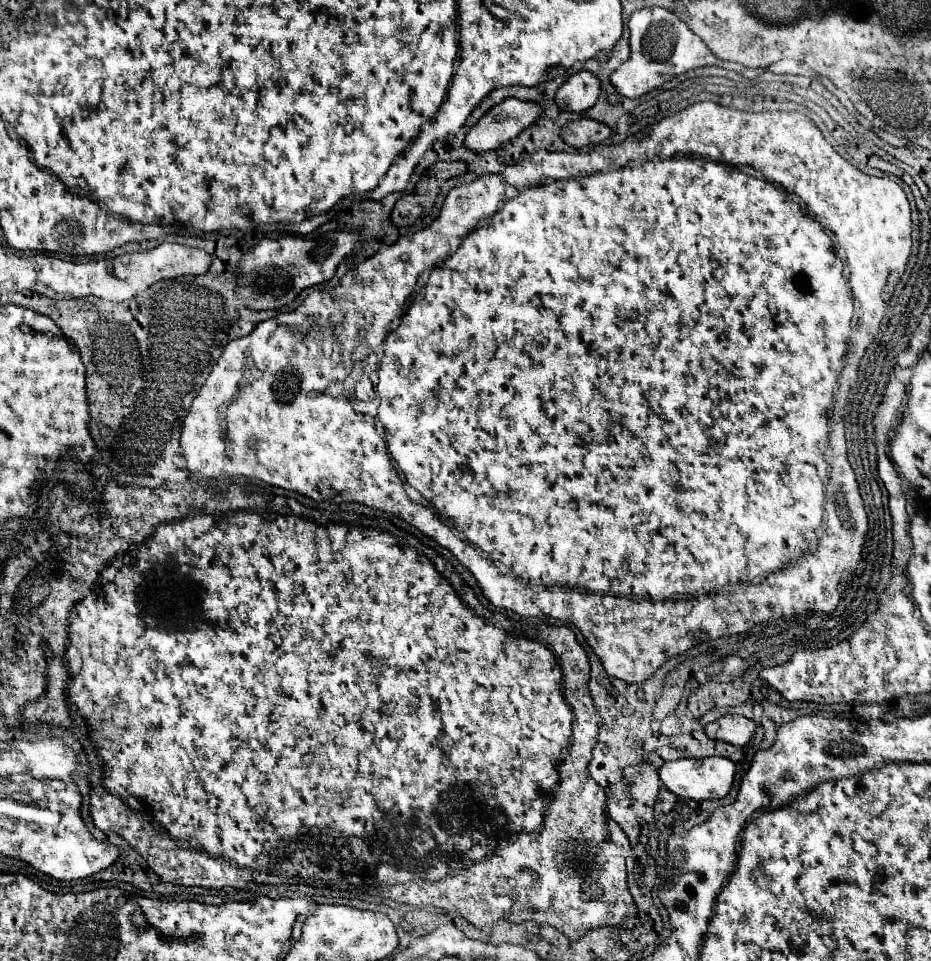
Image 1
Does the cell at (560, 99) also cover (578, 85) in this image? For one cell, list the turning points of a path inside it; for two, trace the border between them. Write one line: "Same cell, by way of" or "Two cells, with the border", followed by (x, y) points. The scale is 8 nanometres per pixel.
Same cell, by way of (567, 90)

